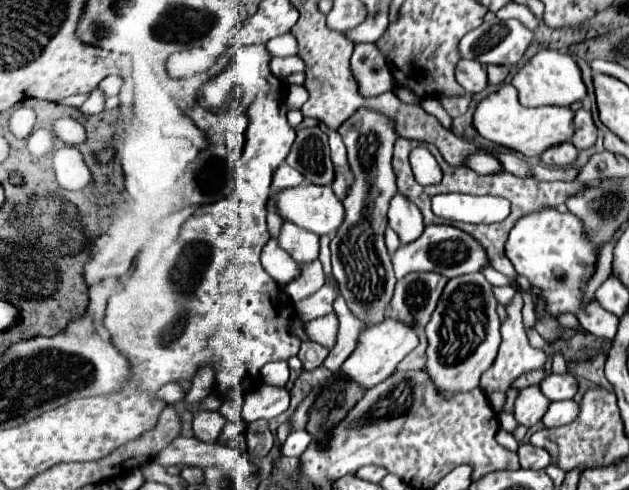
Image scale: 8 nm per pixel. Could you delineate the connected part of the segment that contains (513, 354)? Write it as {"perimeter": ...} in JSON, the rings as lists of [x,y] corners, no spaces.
{"perimeter":[[[515,294],[513,302],[507,306],[509,318],[507,318],[507,320],[503,322],[503,326],[501,326],[503,342],[501,342],[497,360],[495,360],[495,364],[481,376],[479,388],[483,388],[483,392],[487,392],[487,394],[491,394],[493,390],[507,390],[521,374],[543,368],[543,364],[545,364],[545,360],[547,360],[541,350],[535,350],[535,348],[529,344],[527,334],[525,334],[525,328],[523,328],[523,320],[521,320],[521,308],[523,308],[523,298],[521,298],[519,294]]]}

